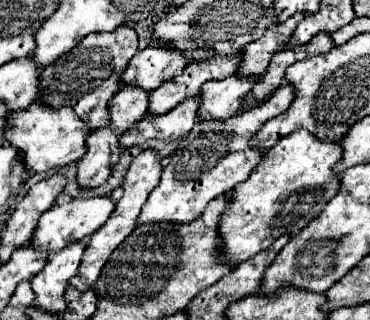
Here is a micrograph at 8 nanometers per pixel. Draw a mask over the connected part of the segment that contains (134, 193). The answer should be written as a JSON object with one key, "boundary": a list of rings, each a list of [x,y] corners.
{"boundary":[[[144,149],[140,155],[134,157],[134,161],[130,163],[130,169],[128,169],[128,175],[122,183],[124,187],[124,195],[118,199],[116,203],[116,209],[114,213],[110,215],[110,219],[106,221],[106,225],[102,225],[102,229],[98,229],[98,233],[94,233],[86,245],[86,251],[84,251],[84,257],[82,257],[82,263],[80,263],[80,269],[76,273],[76,277],[70,279],[70,285],[78,287],[78,289],[90,289],[94,285],[94,281],[98,280],[100,271],[104,268],[110,257],[110,253],[134,231],[136,227],[136,219],[138,219],[138,213],[142,211],[142,205],[146,203],[148,195],[152,193],[152,189],[158,185],[160,181],[160,175],[162,175],[162,157],[158,155],[156,149]]]}

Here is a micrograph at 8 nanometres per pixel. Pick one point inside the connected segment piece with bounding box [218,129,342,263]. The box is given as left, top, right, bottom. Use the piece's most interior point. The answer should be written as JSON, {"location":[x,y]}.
{"location":[293,183]}

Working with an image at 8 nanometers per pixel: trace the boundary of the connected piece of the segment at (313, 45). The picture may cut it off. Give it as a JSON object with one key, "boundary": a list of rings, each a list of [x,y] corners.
{"boundary":[[[322,31],[322,33],[314,35],[314,37],[312,37],[306,45],[302,45],[300,49],[306,51],[306,57],[310,57],[310,55],[318,55],[318,53],[328,53],[332,47],[334,47],[334,41],[332,41],[330,33]]]}

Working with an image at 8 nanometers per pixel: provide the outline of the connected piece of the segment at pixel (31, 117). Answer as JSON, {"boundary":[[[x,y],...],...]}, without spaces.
{"boundary":[[[40,101],[32,103],[28,109],[10,113],[8,125],[4,129],[6,141],[24,153],[26,169],[32,169],[34,173],[44,173],[48,169],[78,161],[86,153],[88,133],[90,127],[82,123],[82,119],[78,119],[78,115],[70,107],[50,109]]]}

